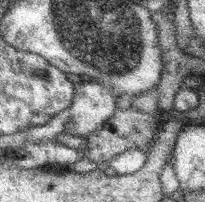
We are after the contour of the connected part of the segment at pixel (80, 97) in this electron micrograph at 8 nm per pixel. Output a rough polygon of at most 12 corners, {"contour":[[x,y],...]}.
{"contour":[[84,79],[74,89],[66,130],[82,137],[117,111],[115,88]]}

